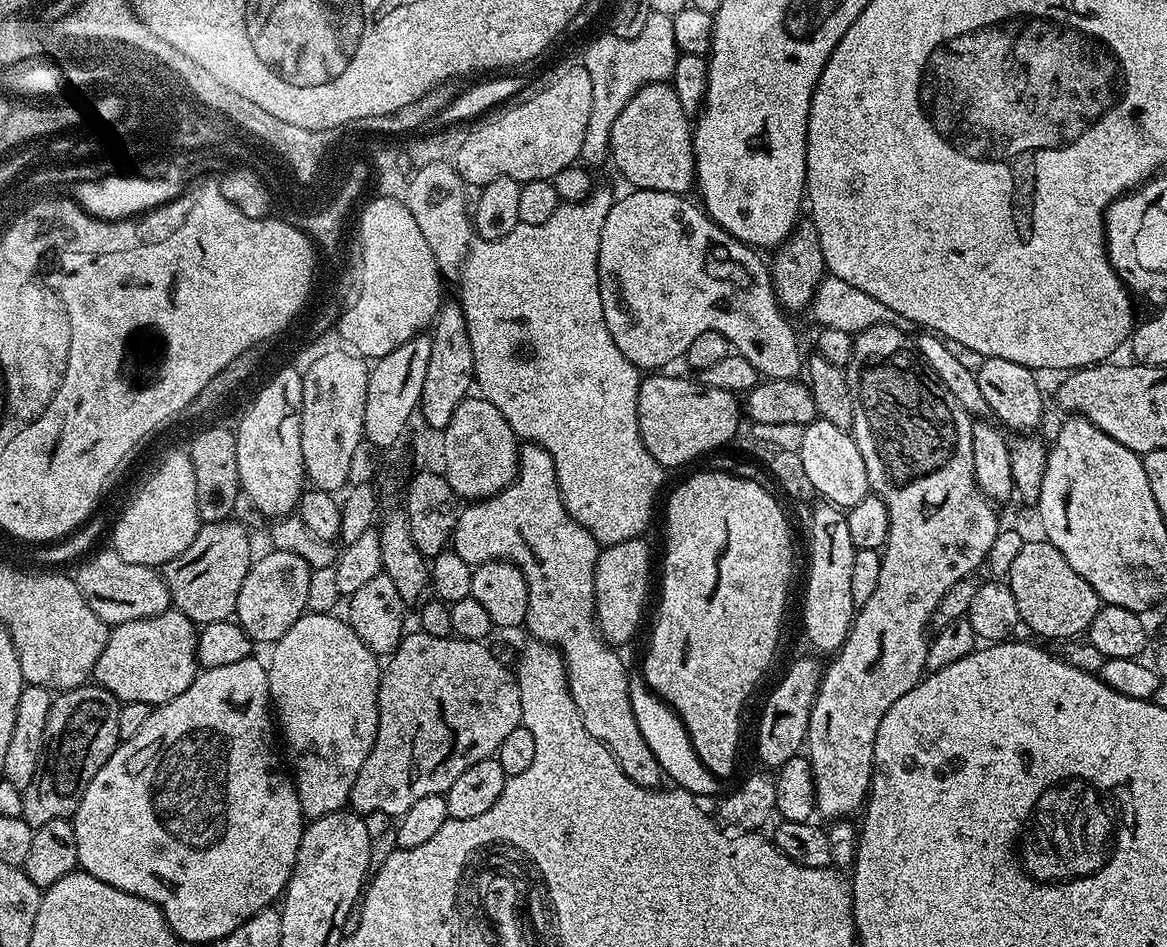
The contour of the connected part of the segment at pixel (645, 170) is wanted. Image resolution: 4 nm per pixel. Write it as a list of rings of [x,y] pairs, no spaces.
[[[669,83],[640,87],[623,107],[609,132],[609,157],[633,189],[687,195],[695,185],[693,125]]]

